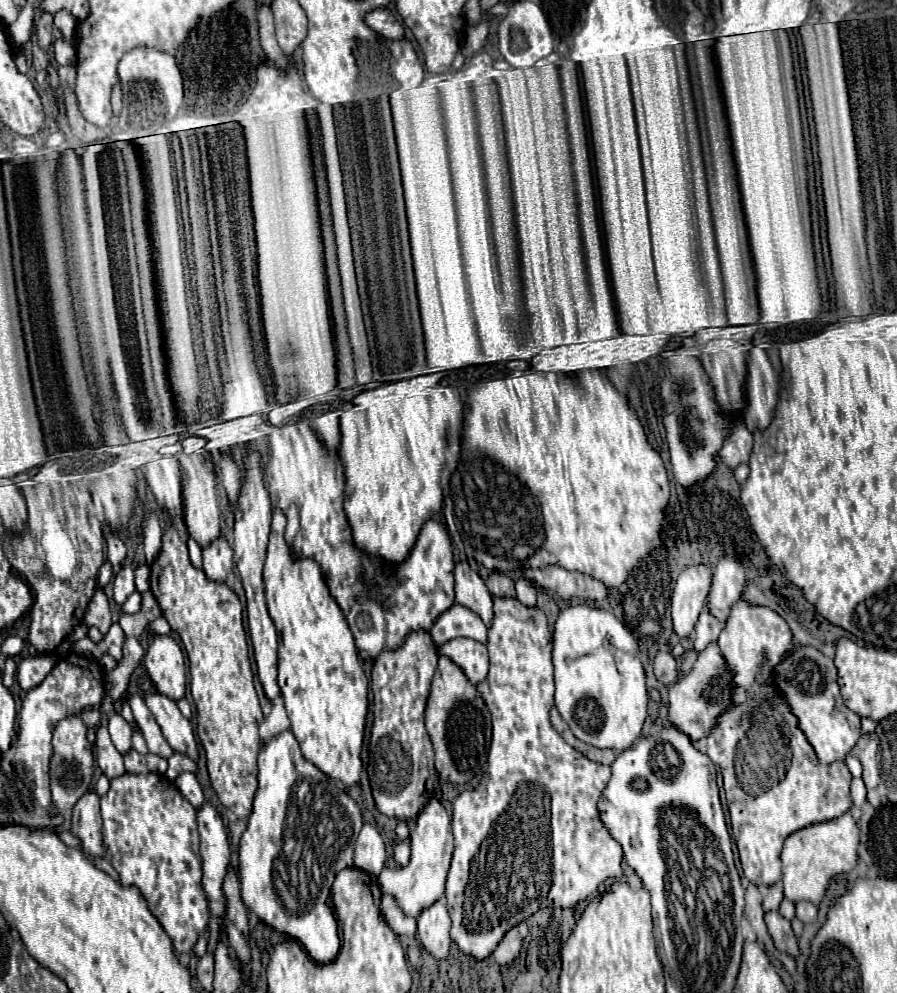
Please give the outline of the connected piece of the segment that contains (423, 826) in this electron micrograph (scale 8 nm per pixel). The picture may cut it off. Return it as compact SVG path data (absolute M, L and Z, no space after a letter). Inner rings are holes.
M432 798L424 806L424 810L418 814L416 828L410 832L410 842L412 842L410 864L402 870L384 868L382 874L378 876L378 884L380 884L382 892L392 894L398 900L400 908L408 916L416 918L424 908L432 906L438 898L444 896L444 882L446 882L446 874L450 868L452 850L454 850L454 834L452 834L450 814L438 798Z

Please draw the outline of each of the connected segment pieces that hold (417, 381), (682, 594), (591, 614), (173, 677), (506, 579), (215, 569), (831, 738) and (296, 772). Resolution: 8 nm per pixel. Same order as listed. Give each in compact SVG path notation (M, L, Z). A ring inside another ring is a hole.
M450 372L426 374L360 392L350 402L350 408L340 416L340 456L346 466L344 510L352 526L356 546L384 562L402 562L408 556L422 524L440 512L444 488L462 456L463 401L448 376Z
M694 564L686 566L672 588L672 622L674 632L678 638L686 638L698 620L698 614L702 612L708 592L712 584L712 566L710 564Z
M586 604L570 606L558 614L552 634L552 664L556 682L556 708L568 722L574 736L596 748L610 748L624 752L640 738L648 718L648 690L642 662L638 658L638 644L632 632L610 612L590 608Z
M156 634L144 658L144 668L156 690L172 700L180 700L186 692L186 666L178 642L172 636Z
M492 572L490 578L486 580L486 586L488 586L488 590L490 590L492 596L498 596L498 598L516 598L514 580L510 576Z
M216 538L206 550L202 550L204 560L204 574L212 582L226 582L234 560L232 560L232 548L224 538Z
M796 646L794 652L788 654L788 658L776 668L776 686L786 696L792 712L798 716L798 726L806 734L808 742L814 746L818 760L824 762L824 764L832 764L836 760L844 760L846 754L856 746L856 742L858 742L862 732L860 732L860 716L856 712L848 710L844 700L842 700L842 696L840 696L838 672L836 672L834 660L824 656L820 650L816 650L812 646Z
M290 730L262 744L258 792L238 852L242 900L262 922L300 940L316 962L328 964L340 950L338 920L328 898L336 874L354 866L352 852L360 828L358 804L334 780L330 782L324 772L306 762Z

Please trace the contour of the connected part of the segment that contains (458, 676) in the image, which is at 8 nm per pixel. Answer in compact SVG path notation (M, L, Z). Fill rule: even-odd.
M440 656L432 690L426 706L426 730L436 752L436 770L444 782L466 784L478 772L486 768L488 748L492 740L490 712L476 686L464 676L462 668L456 666L448 656Z

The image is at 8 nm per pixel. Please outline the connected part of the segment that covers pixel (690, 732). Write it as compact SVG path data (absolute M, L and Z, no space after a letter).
M712 642L708 644L708 648L704 648L704 652L700 652L692 672L684 678L680 678L672 688L670 688L670 698L668 698L668 724L674 728L680 728L680 732L684 732L690 740L700 740L704 738L716 724L718 714L722 714L728 704L730 704L730 680L732 674L724 662L724 658L720 656L718 644Z

